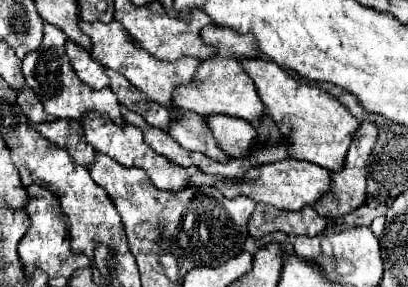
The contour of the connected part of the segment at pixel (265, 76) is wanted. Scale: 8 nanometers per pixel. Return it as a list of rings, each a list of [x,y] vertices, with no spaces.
[[[241,58],[239,62],[255,82],[257,94],[265,106],[265,118],[271,118],[285,136],[287,154],[295,160],[307,160],[327,170],[339,170],[351,144],[351,136],[355,128],[359,128],[359,122],[345,110],[345,106],[325,90],[293,80],[293,76],[271,60]]]

